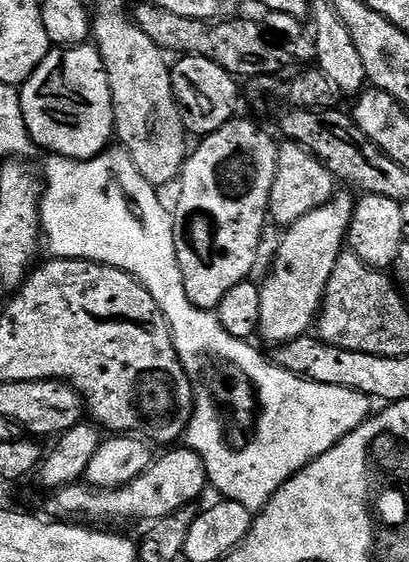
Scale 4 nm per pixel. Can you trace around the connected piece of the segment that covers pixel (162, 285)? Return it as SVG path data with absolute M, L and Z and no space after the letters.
M108 149L100 152L99 155L95 155L92 159L78 160L51 157L48 160L47 168L43 171L44 177L47 178L47 187L45 183L41 191L41 202L39 204L41 235L45 240L46 250L48 247L52 251L50 254L56 259L87 259L90 263L104 263L107 267L121 269L125 273L135 276L136 281L142 283L144 289L153 297L153 301L157 301L157 305L171 330L173 345L177 349L177 357L181 361L185 373L191 378L191 385L195 389L195 411L191 415L191 420L187 426L186 446L193 448L203 458L205 469L207 470L208 484L212 488L216 487L223 494L220 496L224 500L245 505L245 509L249 509L252 513L262 511L266 503L279 492L281 485L285 485L285 481L292 479L298 471L305 469L317 457L329 453L329 449L333 449L346 435L353 433L353 429L357 429L366 419L371 418L373 414L373 408L371 408L373 407L373 400L365 393L361 393L357 389L345 389L341 385L321 385L281 369L268 356L266 359L254 347L256 345L254 342L238 339L229 333L225 333L225 329L221 325L221 321L215 311L202 311L197 305L193 305L193 301L189 301L189 297L185 293L185 277L181 277L181 269L177 265L172 212L169 210L168 204L166 207L159 200L160 192L157 188L149 181L145 181L145 177L141 177L141 173L137 173L137 169L133 165L133 161L127 156L126 151L122 149Z

